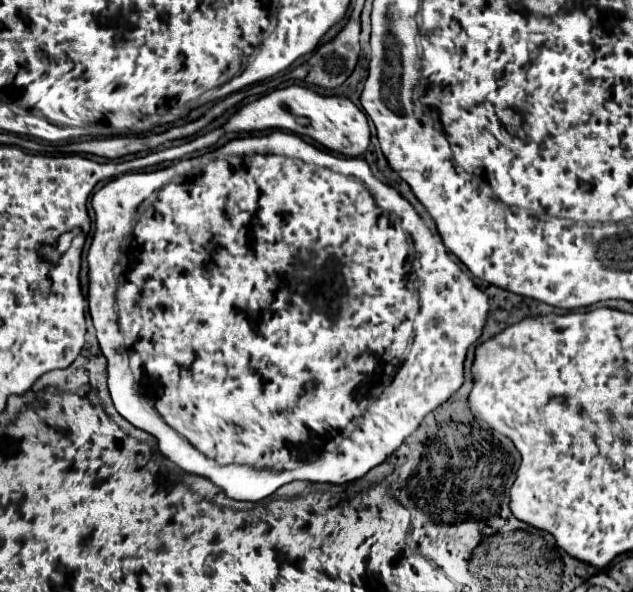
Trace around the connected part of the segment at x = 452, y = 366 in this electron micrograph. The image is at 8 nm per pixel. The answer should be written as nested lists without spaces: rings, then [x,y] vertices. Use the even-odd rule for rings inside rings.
[[[272,130],[269,136],[250,135],[245,136],[249,138],[231,140],[227,146],[219,147],[219,150],[211,149],[209,151],[213,152],[209,154],[181,160],[167,168],[123,174],[107,182],[93,194],[91,204],[95,210],[95,234],[87,254],[91,278],[87,300],[101,350],[107,356],[109,392],[117,412],[133,426],[155,434],[161,454],[175,462],[181,470],[205,476],[213,484],[223,486],[225,494],[233,500],[259,502],[271,496],[277,486],[267,488],[265,482],[259,482],[259,486],[249,486],[249,468],[257,468],[261,476],[265,474],[265,470],[261,468],[275,468],[271,470],[271,474],[283,472],[283,484],[291,480],[345,484],[361,478],[373,466],[381,464],[389,454],[393,454],[405,442],[405,438],[419,428],[419,424],[431,410],[441,406],[451,394],[461,388],[465,354],[467,348],[481,336],[489,312],[489,298],[475,286],[469,276],[461,272],[458,261],[445,248],[425,206],[423,209],[415,209],[418,214],[424,211],[423,224],[419,216],[409,208],[409,204],[393,204],[391,194],[395,190],[381,184],[363,158],[338,154],[335,156],[331,152],[315,148],[315,145],[306,142],[301,136],[283,130]],[[125,236],[129,236],[127,246],[123,244]],[[341,258],[361,258],[361,266],[351,266],[353,270],[361,272],[361,288],[345,280]]]

